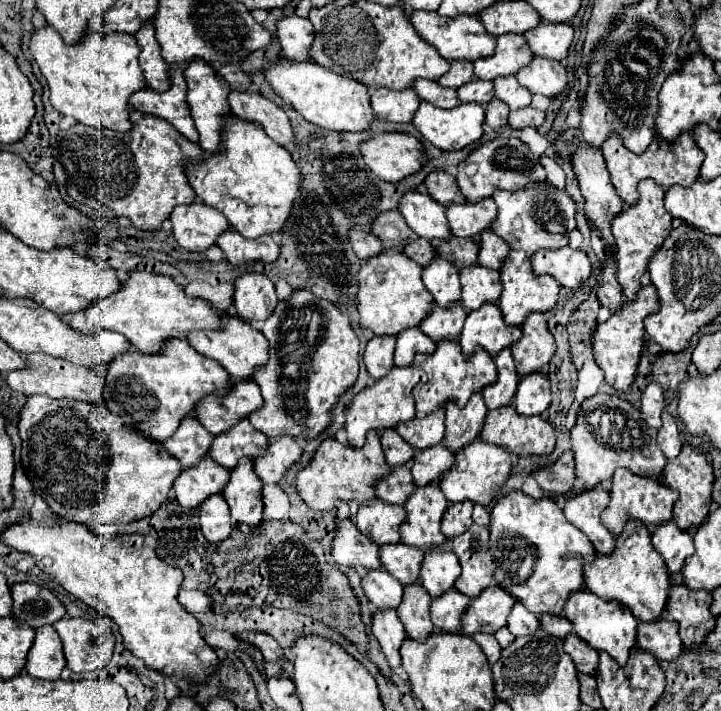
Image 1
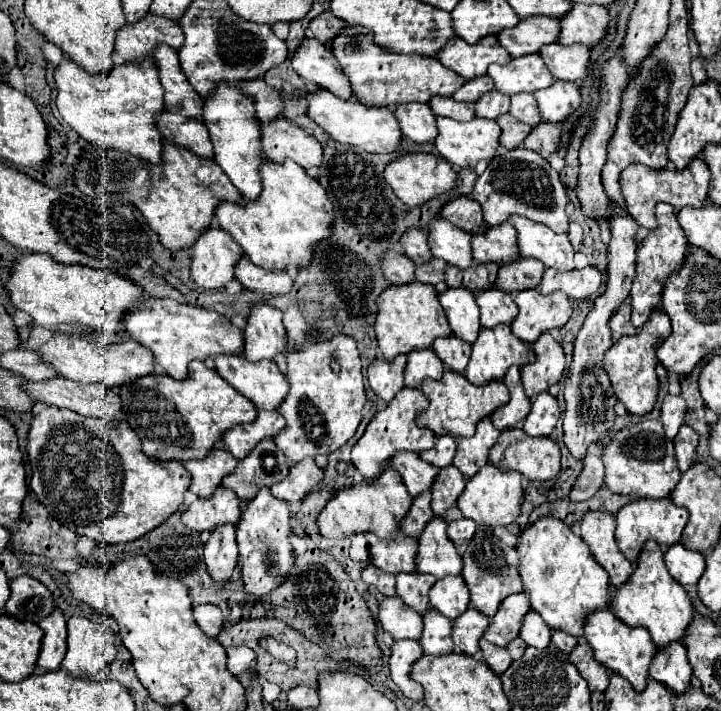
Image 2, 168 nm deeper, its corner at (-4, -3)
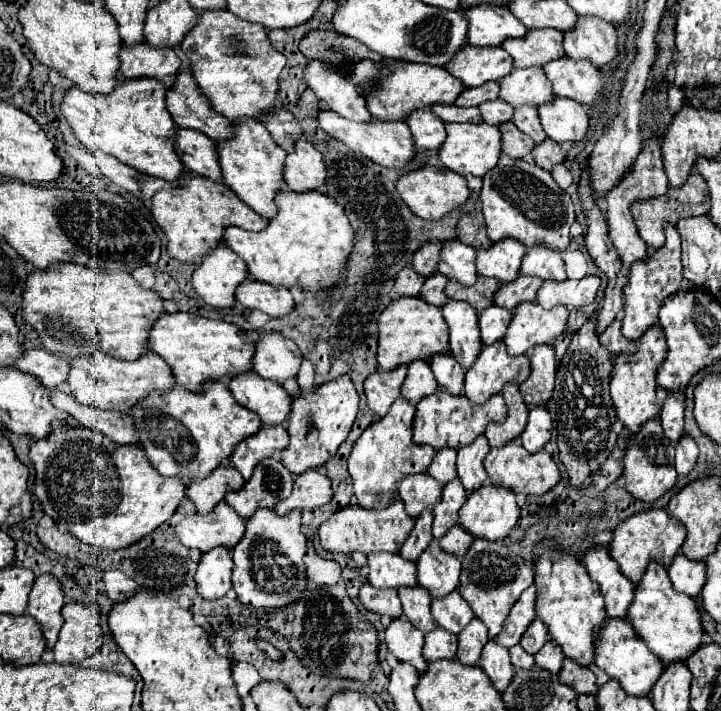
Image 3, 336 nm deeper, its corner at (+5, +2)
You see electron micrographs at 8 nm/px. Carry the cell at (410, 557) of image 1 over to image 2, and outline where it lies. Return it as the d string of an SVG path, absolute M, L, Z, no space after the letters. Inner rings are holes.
M422 573L396 575L396 591L398 591L398 597L402 597L408 607L424 615L430 609L428 591L436 581L438 579L434 579L432 575L422 575Z

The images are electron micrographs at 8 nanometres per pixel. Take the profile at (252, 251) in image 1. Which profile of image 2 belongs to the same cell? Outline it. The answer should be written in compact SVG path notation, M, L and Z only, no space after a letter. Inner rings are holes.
M242 259L236 271L236 279L242 283L244 289L256 291L262 295L286 295L292 291L292 279L286 271L282 275L262 271L260 267L254 267L250 259Z

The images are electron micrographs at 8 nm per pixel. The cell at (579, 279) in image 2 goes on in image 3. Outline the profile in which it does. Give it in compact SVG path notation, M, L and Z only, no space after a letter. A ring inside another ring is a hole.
M583 276L579 280L567 278L567 282L543 282L541 290L537 290L537 304L543 308L553 308L557 304L581 308L595 300L601 280L597 276Z

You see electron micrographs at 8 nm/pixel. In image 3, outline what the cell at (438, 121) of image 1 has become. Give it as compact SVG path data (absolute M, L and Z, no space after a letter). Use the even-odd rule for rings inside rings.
M485 122L479 124L445 124L447 138L439 148L439 160L457 174L473 174L483 176L487 170L497 166L501 152L501 132L497 126L489 126Z

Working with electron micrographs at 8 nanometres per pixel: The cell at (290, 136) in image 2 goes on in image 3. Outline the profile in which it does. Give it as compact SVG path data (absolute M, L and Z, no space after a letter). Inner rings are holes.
M305 138L295 142L295 150L287 154L283 166L285 188L293 192L317 190L325 184L325 162L321 152Z

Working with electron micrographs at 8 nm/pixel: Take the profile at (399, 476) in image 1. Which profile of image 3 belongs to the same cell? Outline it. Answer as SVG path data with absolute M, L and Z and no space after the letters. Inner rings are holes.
M425 510L425 514L421 514L421 518L415 520L415 526L413 526L409 538L405 540L403 548L401 548L403 558L415 562L417 554L421 554L429 546L429 542L433 538L431 522L433 522L433 512L431 510Z

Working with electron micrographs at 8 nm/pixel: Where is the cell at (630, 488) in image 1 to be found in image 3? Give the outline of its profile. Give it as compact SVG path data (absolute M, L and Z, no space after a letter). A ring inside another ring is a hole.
M649 508L643 512L637 512L625 520L621 520L613 528L613 540L609 542L609 554L619 562L621 572L637 584L651 560L657 560L665 568L671 564L673 556L679 552L683 540L685 540L685 526L681 526L675 518L667 514L663 508Z

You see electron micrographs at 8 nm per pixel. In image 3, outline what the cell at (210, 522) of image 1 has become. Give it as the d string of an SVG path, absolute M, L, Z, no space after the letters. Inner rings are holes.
M215 546L209 550L209 554L201 554L195 582L197 590L203 598L221 598L231 588L231 550L225 550L225 546Z

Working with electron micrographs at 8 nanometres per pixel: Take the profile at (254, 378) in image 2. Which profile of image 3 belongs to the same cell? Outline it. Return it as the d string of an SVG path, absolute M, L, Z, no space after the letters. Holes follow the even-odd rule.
M253 370L233 376L229 380L229 390L235 400L257 412L263 424L283 424L291 410L291 396L277 382L269 382L269 378L261 378Z

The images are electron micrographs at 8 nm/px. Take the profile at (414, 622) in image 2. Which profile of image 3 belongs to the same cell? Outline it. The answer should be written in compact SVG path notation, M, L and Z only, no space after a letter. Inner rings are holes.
M405 616L393 618L385 626L385 642L387 648L395 654L395 658L413 664L417 672L427 670L427 662L421 654L423 634L415 626L409 626L409 620Z

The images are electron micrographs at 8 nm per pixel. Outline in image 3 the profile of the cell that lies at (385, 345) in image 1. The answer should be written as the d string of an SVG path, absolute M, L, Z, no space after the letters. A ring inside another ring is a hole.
M397 366L397 370L381 370L377 368L367 380L365 380L365 396L369 408L381 418L389 412L391 404L401 394L401 384L407 374L407 366Z

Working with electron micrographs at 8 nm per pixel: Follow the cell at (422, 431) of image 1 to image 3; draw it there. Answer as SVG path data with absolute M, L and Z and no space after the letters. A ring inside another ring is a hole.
M435 450L435 456L433 456L433 462L429 464L429 474L441 482L441 484L447 484L449 480L453 480L457 476L455 472L455 456L457 452L455 450Z

